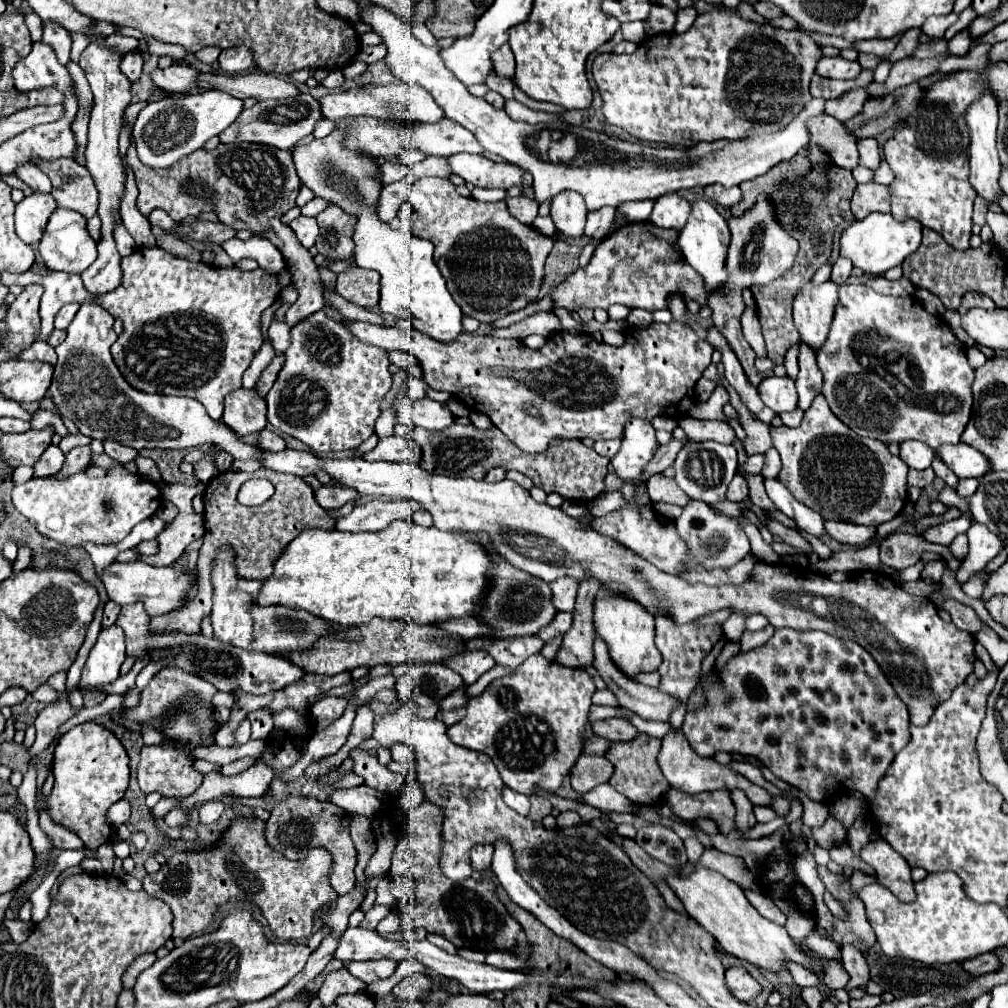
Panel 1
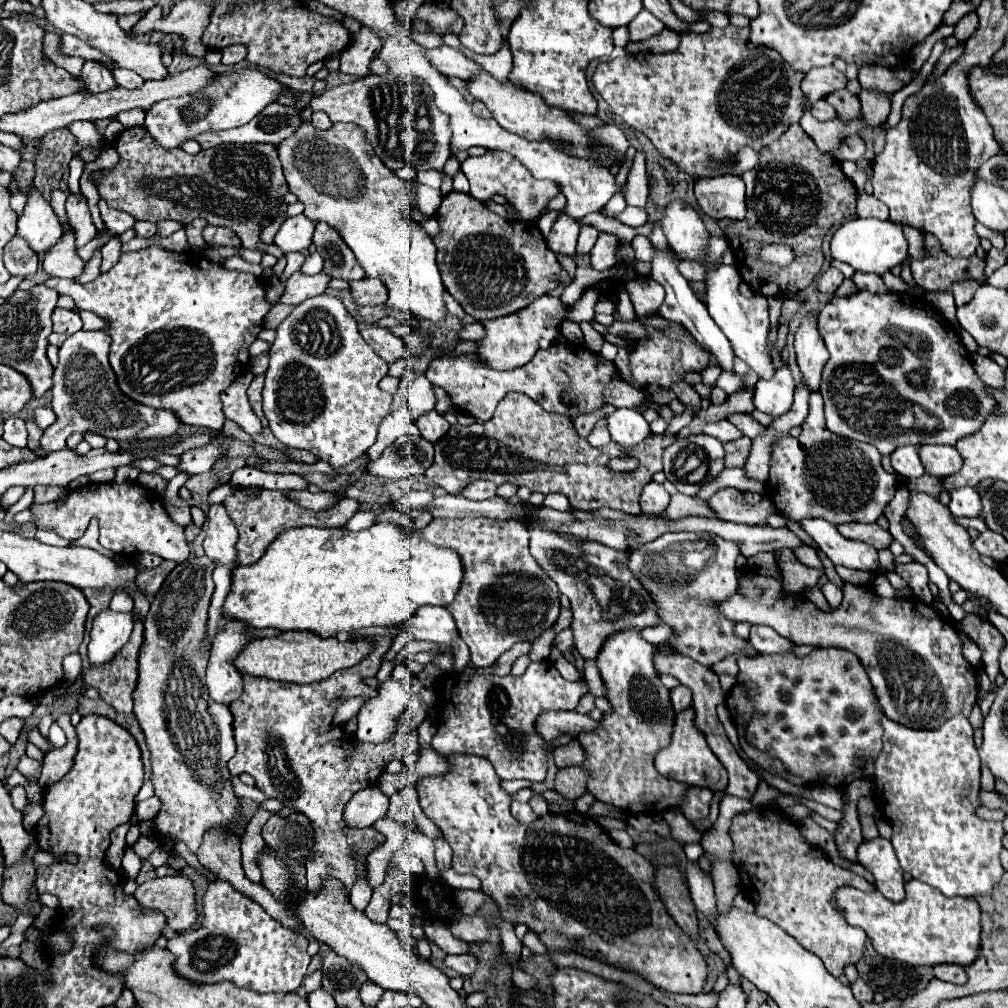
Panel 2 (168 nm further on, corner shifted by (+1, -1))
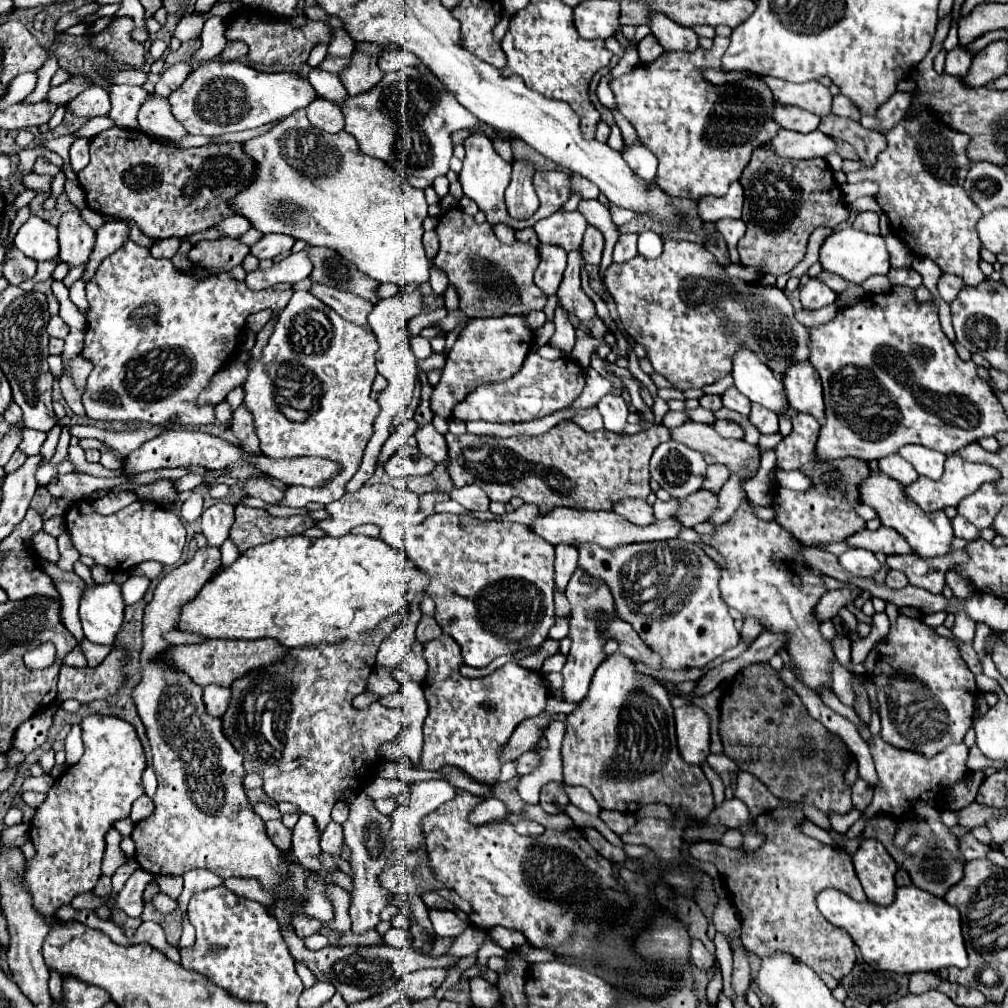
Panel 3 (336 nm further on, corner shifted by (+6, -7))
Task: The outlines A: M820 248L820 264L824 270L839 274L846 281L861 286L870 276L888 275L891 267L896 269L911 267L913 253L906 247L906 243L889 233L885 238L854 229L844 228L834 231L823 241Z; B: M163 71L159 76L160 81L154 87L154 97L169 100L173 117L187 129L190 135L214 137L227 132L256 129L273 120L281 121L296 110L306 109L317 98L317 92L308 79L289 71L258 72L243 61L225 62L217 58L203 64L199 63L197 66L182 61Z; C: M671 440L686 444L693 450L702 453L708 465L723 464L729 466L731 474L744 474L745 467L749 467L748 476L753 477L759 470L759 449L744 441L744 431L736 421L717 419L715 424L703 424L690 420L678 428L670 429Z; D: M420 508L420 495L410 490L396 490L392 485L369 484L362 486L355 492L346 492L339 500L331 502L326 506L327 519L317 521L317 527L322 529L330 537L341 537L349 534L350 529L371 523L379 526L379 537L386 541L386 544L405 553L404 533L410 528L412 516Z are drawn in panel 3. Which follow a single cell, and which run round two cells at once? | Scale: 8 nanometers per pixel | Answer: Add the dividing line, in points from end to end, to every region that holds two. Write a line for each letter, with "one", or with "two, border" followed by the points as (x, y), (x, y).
A: two, border (884, 238), (888, 252), (891, 266)
B: two, border (194, 66), (181, 83), (167, 99)
C: two, border (713, 425), (713, 429), (722, 437), (742, 439)
D: one

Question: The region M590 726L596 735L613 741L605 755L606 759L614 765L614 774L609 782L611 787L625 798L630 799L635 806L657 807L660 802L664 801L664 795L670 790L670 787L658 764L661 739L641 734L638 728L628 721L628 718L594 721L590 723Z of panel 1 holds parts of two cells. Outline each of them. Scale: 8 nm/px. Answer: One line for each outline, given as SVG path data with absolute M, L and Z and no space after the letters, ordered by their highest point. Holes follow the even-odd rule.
M613 718L594 721L590 723L593 733L606 737L613 742L631 742L641 735L638 728L634 727L628 718Z
M641 734L631 742L612 742L606 752L606 759L614 765L614 774L609 784L635 806L653 806L664 801L664 795L670 790L667 779L658 764L662 741L647 734Z

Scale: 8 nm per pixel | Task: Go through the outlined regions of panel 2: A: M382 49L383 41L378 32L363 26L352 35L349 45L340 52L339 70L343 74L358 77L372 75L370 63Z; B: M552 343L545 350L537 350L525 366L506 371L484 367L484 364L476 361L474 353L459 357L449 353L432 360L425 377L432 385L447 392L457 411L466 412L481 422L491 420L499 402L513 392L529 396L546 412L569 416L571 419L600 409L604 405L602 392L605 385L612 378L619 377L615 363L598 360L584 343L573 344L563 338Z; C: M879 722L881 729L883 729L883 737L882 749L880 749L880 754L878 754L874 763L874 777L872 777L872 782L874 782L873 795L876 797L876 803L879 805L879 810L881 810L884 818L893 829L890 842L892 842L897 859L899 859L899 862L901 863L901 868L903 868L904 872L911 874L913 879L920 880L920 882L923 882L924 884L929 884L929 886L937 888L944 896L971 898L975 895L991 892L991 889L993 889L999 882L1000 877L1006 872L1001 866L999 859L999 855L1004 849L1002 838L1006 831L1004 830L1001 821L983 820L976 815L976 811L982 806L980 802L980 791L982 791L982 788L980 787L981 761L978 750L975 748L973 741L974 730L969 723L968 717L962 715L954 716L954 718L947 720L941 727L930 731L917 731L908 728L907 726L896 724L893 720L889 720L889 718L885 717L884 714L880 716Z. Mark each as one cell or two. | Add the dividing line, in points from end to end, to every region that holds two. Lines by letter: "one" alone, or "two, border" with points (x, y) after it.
A: one
B: one
C: one

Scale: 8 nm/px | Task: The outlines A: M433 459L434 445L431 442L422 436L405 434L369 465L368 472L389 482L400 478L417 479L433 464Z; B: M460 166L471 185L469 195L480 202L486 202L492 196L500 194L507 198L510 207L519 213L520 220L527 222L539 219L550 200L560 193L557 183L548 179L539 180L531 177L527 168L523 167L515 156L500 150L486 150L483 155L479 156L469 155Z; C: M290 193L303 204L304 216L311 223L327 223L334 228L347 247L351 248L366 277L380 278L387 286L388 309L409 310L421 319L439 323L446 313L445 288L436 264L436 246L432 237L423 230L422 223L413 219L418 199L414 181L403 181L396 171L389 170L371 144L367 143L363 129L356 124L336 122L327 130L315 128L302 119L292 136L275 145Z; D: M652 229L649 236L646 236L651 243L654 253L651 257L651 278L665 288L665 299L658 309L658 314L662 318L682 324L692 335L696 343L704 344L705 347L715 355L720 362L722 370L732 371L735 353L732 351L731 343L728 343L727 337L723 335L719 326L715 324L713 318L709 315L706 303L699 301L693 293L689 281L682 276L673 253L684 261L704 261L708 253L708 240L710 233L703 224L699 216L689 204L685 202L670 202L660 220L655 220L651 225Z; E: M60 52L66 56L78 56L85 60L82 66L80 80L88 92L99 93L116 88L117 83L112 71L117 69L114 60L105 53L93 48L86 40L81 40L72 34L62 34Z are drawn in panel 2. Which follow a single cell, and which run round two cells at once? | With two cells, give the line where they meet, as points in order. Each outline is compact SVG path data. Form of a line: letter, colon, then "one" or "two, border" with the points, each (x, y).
A: one
B: one
C: one
D: two, border (660, 220), (662, 231), (673, 252)
E: two, border (86, 61), (89, 59), (94, 60), (111, 71)

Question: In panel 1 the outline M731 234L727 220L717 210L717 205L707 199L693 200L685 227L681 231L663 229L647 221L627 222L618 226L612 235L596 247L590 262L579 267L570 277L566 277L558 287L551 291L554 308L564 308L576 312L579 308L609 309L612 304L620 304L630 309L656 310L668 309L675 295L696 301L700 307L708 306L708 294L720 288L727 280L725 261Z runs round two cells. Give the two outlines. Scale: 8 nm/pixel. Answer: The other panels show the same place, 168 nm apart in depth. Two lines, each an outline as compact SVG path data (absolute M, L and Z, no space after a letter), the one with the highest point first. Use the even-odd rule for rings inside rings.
M707 199L693 200L685 227L679 231L678 243L684 259L704 277L709 292L715 291L727 280L725 261L731 234L727 220L717 210L717 205Z
M650 220L618 226L596 247L590 262L579 267L551 291L554 308L576 312L581 307L607 310L612 304L620 304L631 310L655 312L668 309L675 295L696 301L700 307L709 307L709 291L704 277L684 259L678 243L679 236L678 230L663 229Z

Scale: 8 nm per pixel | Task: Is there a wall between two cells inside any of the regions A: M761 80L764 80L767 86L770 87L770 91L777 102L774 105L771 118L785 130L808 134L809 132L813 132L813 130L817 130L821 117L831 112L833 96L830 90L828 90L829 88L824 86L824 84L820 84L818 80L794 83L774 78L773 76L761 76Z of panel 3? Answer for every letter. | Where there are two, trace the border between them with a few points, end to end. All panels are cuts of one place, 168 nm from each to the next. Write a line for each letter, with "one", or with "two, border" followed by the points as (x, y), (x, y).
A: two, border (777, 104), (796, 105), (803, 109), (808, 109), (820, 117)

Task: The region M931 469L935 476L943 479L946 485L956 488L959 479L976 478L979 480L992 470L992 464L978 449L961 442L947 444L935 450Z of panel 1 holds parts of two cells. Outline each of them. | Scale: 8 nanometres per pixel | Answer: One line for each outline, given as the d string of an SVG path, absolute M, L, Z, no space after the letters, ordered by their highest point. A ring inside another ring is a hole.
M961 442L957 445L947 444L935 450L959 479L976 478L979 480L992 470L992 464L978 449Z
M935 455L931 463L931 469L934 470L935 476L943 479L946 485L953 487L953 489L956 488L959 477L957 477L957 475L954 473L954 471L952 471L952 469L950 469L950 467L948 467L948 465L945 465L941 457Z

